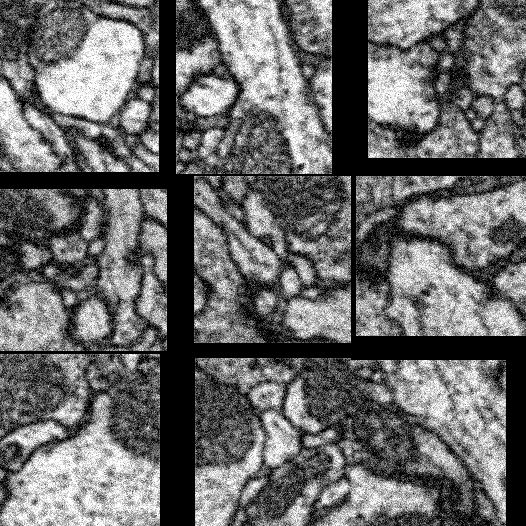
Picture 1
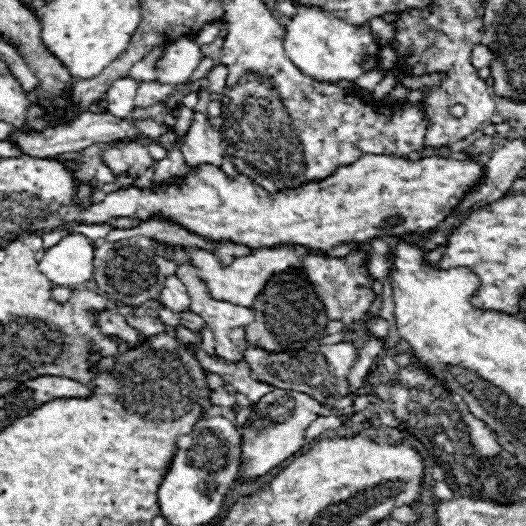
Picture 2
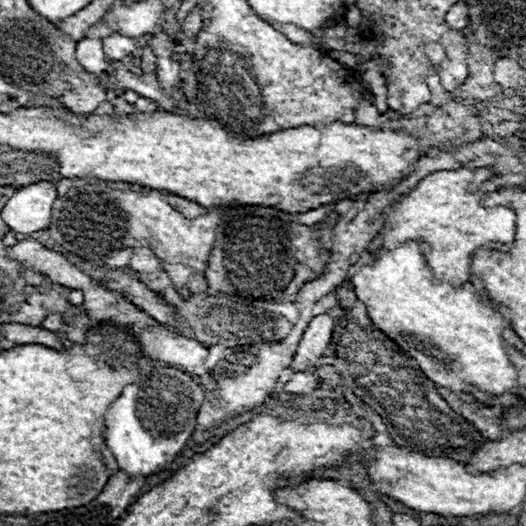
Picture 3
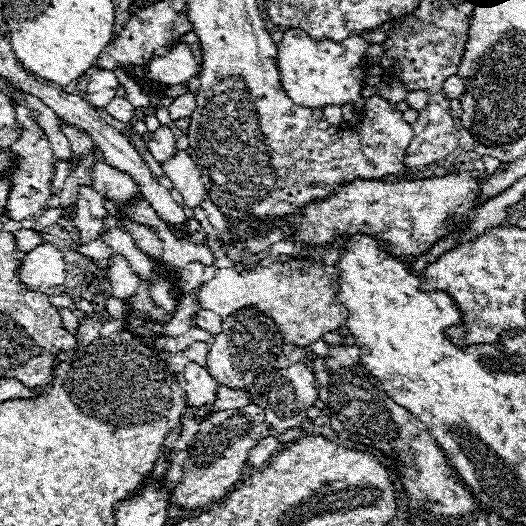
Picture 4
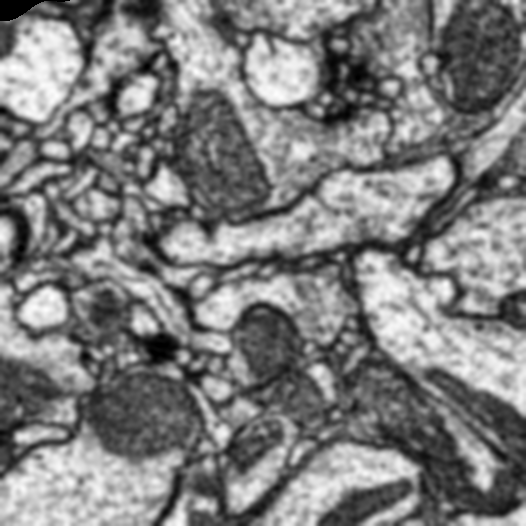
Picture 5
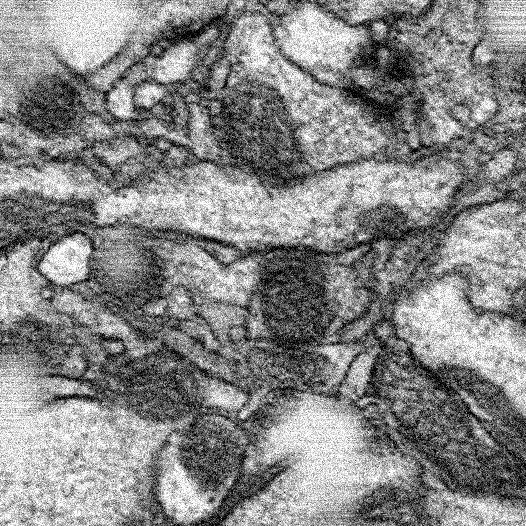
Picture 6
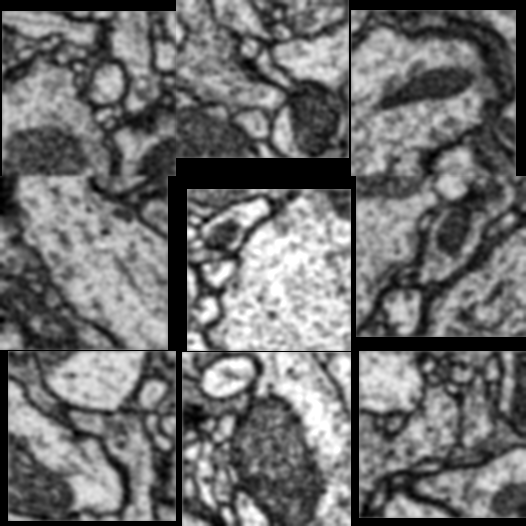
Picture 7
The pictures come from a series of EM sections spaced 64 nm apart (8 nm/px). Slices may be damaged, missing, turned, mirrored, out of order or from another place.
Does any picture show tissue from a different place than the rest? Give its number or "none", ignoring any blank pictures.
none

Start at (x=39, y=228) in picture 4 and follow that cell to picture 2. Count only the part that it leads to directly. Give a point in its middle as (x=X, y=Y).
(x=122, y=181)

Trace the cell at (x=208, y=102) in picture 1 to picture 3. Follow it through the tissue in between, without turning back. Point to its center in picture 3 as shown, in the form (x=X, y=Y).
(x=133, y=18)

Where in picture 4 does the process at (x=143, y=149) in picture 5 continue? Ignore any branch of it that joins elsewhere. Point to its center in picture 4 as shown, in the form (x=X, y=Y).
(x=162, y=147)

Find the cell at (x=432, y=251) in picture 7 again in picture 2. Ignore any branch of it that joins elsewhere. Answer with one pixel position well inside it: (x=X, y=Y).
(x=278, y=425)

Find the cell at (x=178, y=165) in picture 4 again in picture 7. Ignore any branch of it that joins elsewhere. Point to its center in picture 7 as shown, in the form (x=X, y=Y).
(x=254, y=521)

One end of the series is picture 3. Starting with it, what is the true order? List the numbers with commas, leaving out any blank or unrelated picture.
3, 6, 2, 5, 4, 1, 7

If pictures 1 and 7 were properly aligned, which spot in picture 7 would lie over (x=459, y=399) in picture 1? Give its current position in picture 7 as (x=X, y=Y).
(x=129, y=298)

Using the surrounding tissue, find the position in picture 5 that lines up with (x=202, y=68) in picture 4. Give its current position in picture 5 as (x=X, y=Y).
(x=176, y=87)

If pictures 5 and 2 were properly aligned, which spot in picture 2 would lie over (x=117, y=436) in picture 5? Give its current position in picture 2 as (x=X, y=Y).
(x=132, y=398)

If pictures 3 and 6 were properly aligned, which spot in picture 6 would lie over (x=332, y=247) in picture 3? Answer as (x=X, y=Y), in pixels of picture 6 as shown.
(x=370, y=286)

